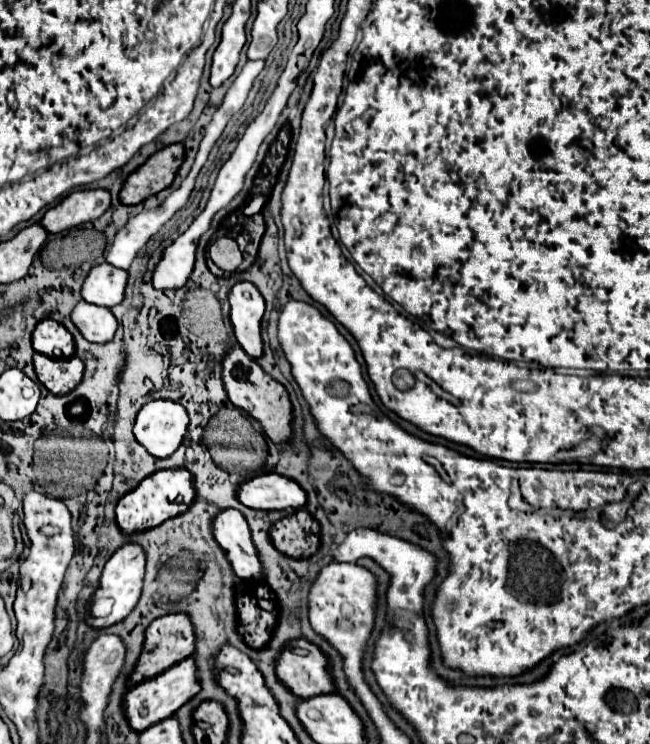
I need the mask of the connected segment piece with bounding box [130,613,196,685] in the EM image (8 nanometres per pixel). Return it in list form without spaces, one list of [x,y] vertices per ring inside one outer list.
[[[170,613],[164,617],[158,617],[156,621],[150,623],[146,629],[146,641],[142,649],[142,657],[138,659],[138,669],[134,669],[134,677],[130,677],[130,685],[136,685],[142,679],[150,679],[168,667],[176,665],[178,661],[190,657],[196,651],[196,629],[186,613]]]

